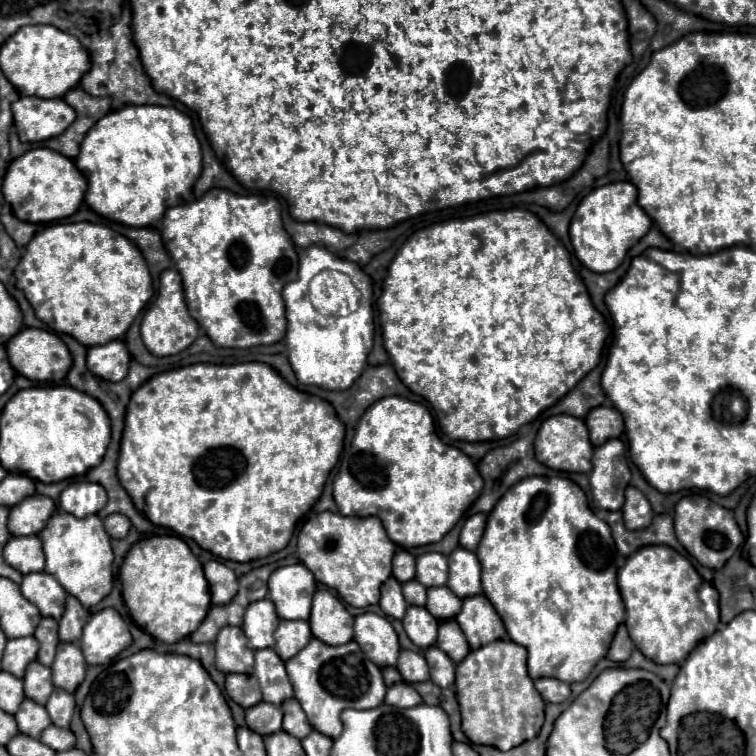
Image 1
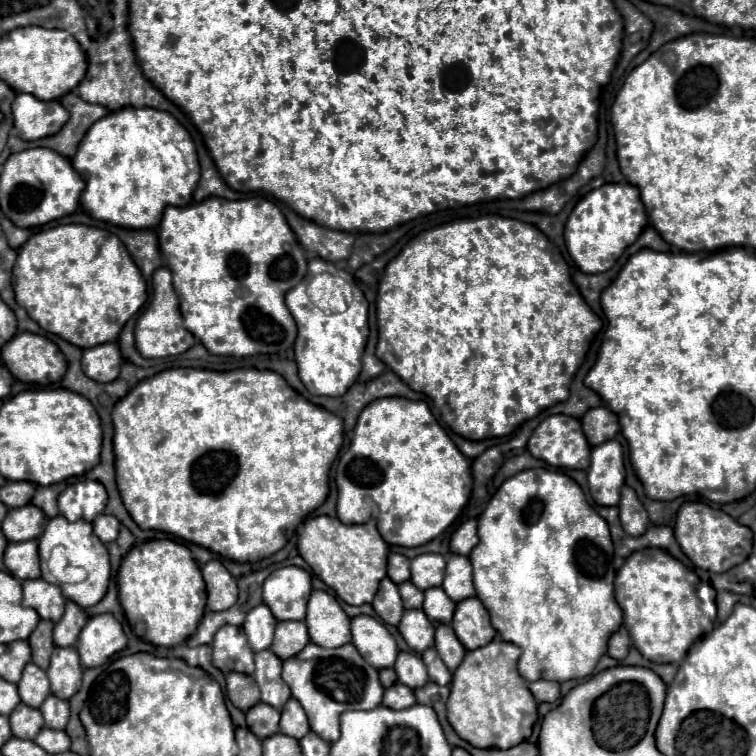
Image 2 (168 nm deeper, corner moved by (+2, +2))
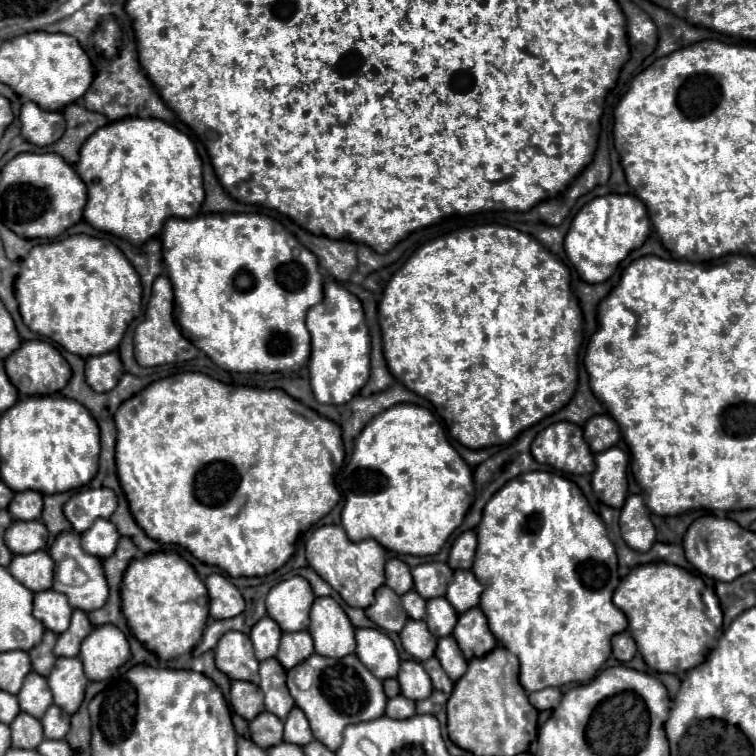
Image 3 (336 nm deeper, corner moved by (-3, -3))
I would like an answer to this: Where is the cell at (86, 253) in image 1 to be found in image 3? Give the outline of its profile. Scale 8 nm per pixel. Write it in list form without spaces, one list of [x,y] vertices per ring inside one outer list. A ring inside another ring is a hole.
[[[75,234],[65,240],[33,246],[27,260],[21,262],[21,272],[15,282],[15,298],[19,302],[23,322],[31,332],[49,338],[81,358],[113,352],[129,322],[141,314],[141,282],[135,268],[113,242],[87,234]]]

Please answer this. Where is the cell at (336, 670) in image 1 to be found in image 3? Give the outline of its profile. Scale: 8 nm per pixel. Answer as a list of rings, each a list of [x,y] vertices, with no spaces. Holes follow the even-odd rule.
[[[313,654],[307,660],[307,664],[313,668],[311,688],[301,690],[295,684],[293,672],[287,674],[287,686],[295,704],[305,712],[313,736],[321,740],[321,744],[325,744],[331,752],[335,752],[341,746],[341,734],[345,726],[357,722],[369,722],[385,714],[387,696],[383,692],[383,684],[361,664],[361,660],[357,660],[355,654],[349,654],[345,658],[325,658]]]

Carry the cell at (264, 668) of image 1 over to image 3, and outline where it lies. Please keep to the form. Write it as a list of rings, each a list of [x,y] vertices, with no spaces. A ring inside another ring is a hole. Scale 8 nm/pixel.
[[[269,658],[259,664],[259,676],[259,686],[265,694],[265,710],[273,712],[279,720],[285,720],[295,706],[285,684],[285,668],[275,658]]]

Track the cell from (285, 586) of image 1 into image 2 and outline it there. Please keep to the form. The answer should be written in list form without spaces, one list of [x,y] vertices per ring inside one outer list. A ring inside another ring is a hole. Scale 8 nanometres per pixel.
[[[294,565],[276,569],[264,581],[264,603],[278,621],[302,621],[310,593],[310,573]]]

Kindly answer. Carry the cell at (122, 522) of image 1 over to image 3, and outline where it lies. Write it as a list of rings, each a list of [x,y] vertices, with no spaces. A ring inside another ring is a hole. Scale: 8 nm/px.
[[[95,520],[95,524],[79,534],[81,538],[81,548],[91,554],[97,556],[99,560],[105,560],[109,556],[113,556],[117,540],[119,540],[119,532],[115,528],[115,524],[111,520]]]

